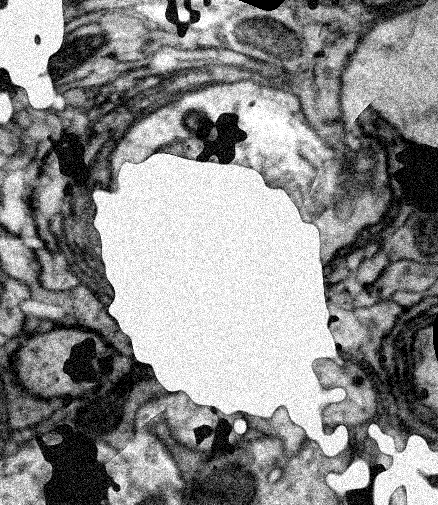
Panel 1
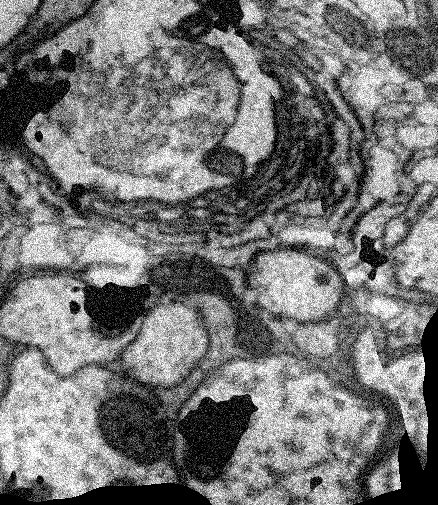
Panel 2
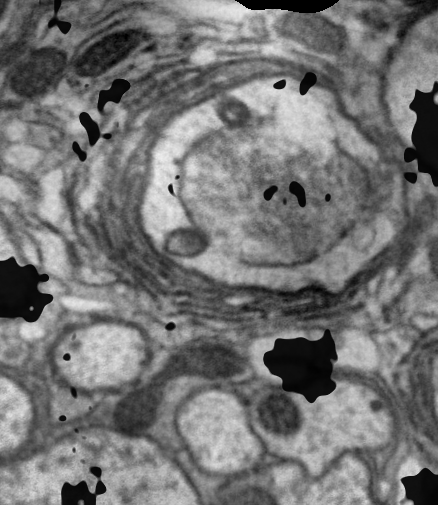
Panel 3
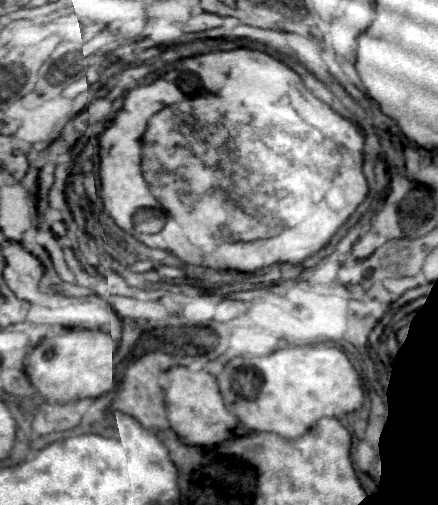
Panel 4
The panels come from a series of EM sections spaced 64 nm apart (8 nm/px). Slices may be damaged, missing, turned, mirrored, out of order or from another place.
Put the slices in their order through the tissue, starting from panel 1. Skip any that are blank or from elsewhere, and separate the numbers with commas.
1, 3, 2, 4

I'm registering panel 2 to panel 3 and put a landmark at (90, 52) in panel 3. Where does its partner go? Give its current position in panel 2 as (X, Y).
(360, 26)

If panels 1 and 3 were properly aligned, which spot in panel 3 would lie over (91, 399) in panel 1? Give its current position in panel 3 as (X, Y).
(132, 394)

